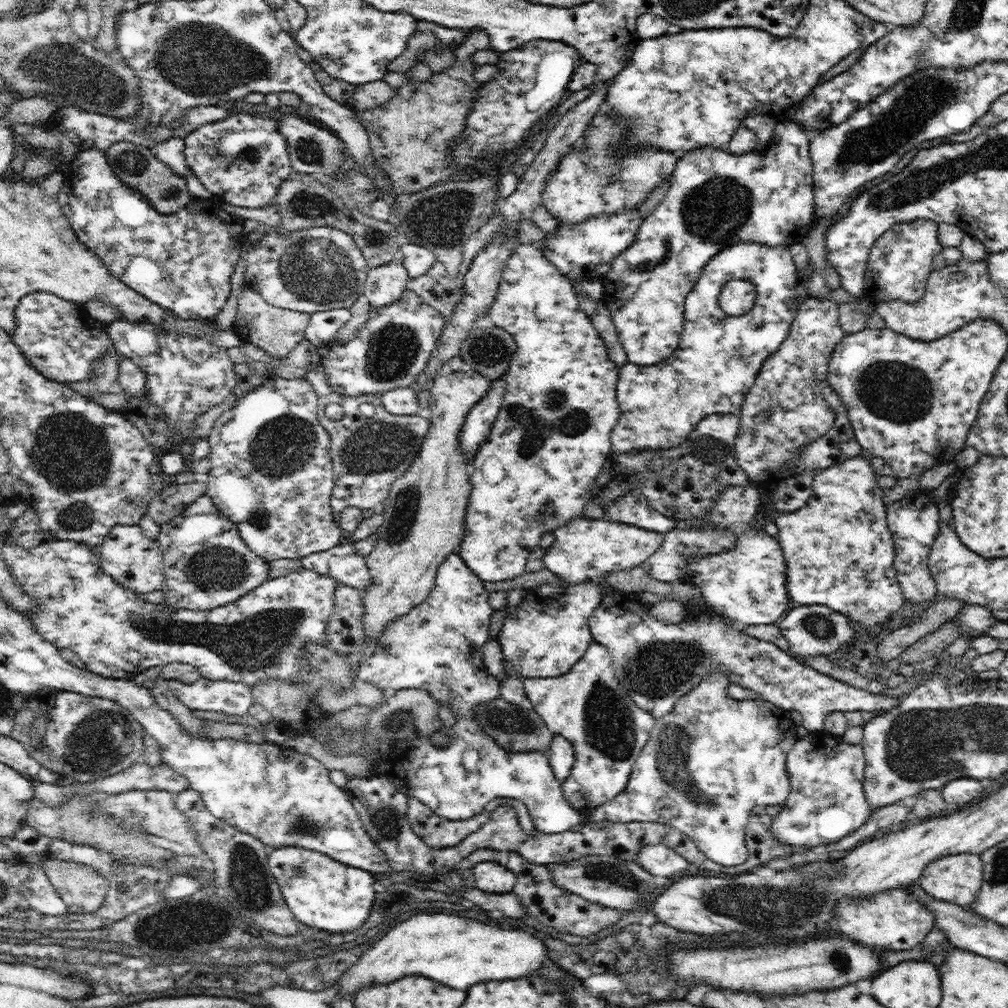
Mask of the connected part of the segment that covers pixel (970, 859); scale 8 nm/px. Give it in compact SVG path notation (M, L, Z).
M960 853L933 860L919 882L934 899L966 907L976 900L983 883L981 855Z

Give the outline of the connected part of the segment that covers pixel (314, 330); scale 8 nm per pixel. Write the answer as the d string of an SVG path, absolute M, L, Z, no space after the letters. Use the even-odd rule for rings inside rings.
M348 308L314 312L309 318L305 330L305 338L314 346L320 348L334 340L335 335L343 324L350 320Z

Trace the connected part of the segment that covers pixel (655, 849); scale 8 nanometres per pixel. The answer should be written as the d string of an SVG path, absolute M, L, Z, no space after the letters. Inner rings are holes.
M664 842L644 845L635 860L652 876L674 876L688 868L688 861Z

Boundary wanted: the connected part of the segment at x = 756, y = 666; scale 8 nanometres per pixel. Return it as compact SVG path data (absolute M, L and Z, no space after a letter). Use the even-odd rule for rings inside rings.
M612 592L607 595L603 595L600 604L594 610L592 616L589 619L589 629L592 633L592 638L594 641L599 642L600 644L606 646L608 652L610 653L612 659L612 666L620 683L620 686L628 693L628 696L642 709L646 712L649 712L655 719L662 718L664 715L667 715L669 712L672 712L672 708L674 708L674 704L680 696L684 696L684 694L688 694L696 684L700 684L700 680L708 674L708 672L712 672L712 670L721 670L721 672L725 672L727 677L729 678L730 683L739 684L744 688L749 688L752 692L759 694L761 699L768 700L772 702L772 704L780 707L783 710L797 710L802 715L801 723L806 729L810 732L819 731L823 729L824 718L830 714L830 712L852 712L854 710L866 710L866 712L876 712L876 714L885 713L889 711L891 708L898 706L899 700L901 697L884 697L878 694L870 693L867 690L862 690L860 688L854 688L854 686L850 686L847 682L842 682L841 680L836 680L832 676L828 676L827 674L822 674L818 672L815 667L811 667L806 665L805 663L800 663L796 657L790 655L786 651L780 650L780 647L777 647L774 643L768 642L762 639L751 637L749 634L746 634L739 630L737 625L728 625L726 623L725 618L722 618L720 615L716 613L711 613L710 618L707 614L702 614L700 618L696 621L684 621L682 623L670 623L670 622L662 622L660 620L655 620L653 616L650 615L650 609L647 608L649 604L649 598L639 597L635 593L626 593L626 592Z

